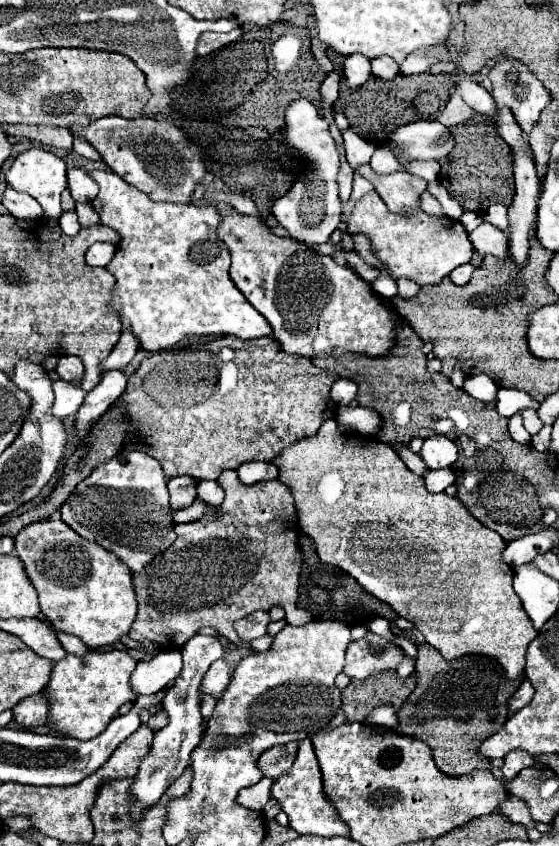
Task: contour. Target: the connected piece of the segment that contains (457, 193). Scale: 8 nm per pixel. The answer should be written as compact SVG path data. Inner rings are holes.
M478 111L466 123L456 125L456 147L448 159L442 159L438 181L450 191L450 195L462 203L464 211L486 213L492 203L510 205L514 197L512 179L512 151L504 139L500 139L496 127L492 127L488 115Z

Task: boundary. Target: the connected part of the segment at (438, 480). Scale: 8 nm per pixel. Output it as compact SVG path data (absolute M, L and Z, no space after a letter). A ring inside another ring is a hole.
M444 467L444 469L428 469L424 475L422 475L424 483L426 483L426 489L430 493L442 493L448 485L454 483L454 473L452 469Z

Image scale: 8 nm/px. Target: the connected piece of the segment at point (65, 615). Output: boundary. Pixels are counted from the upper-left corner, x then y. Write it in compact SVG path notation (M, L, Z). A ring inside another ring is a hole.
M60 519L30 523L14 537L14 543L16 543L18 557L22 559L22 563L26 567L26 575L30 577L32 585L38 591L40 609L56 631L70 633L70 635L82 639L90 649L114 645L120 641L122 635L126 635L130 631L130 627L136 619L138 603L134 599L132 573L128 571L124 561L120 561L120 557L106 551L98 543L84 539L82 535L78 535L74 529L70 529Z

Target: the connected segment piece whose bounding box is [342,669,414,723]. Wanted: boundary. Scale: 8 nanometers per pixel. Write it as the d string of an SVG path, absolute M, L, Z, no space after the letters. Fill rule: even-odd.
M392 669L382 671L378 675L370 675L364 681L352 679L350 685L342 689L342 709L348 721L364 723L366 715L374 707L382 703L392 703L398 709L412 691L414 691L412 677L402 679Z

